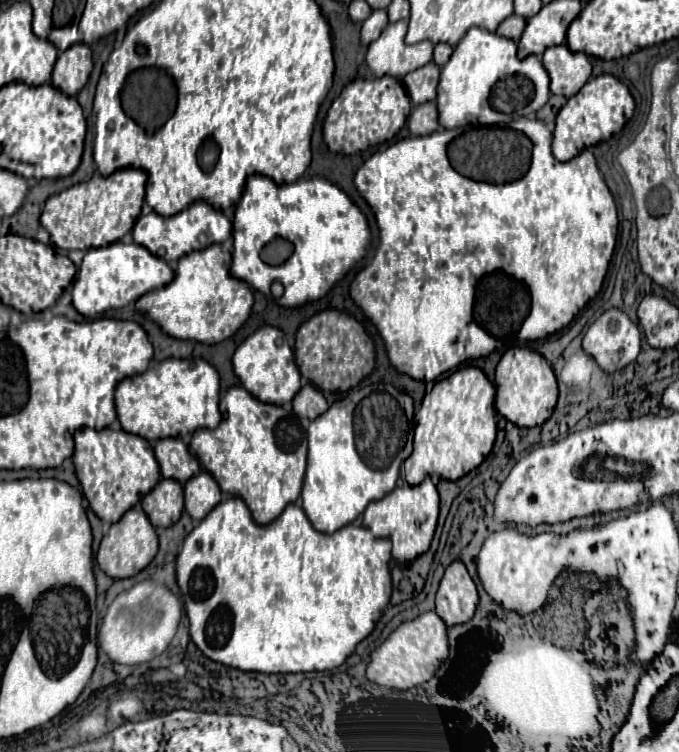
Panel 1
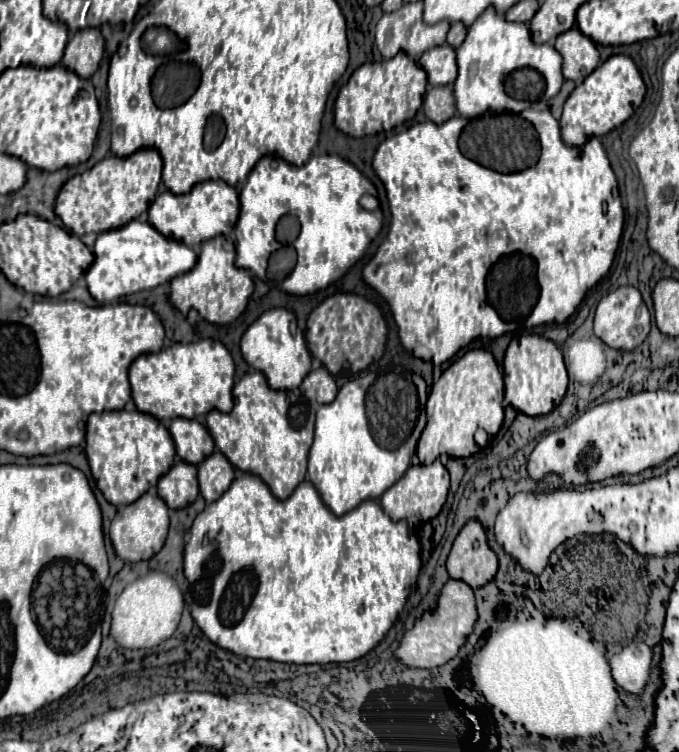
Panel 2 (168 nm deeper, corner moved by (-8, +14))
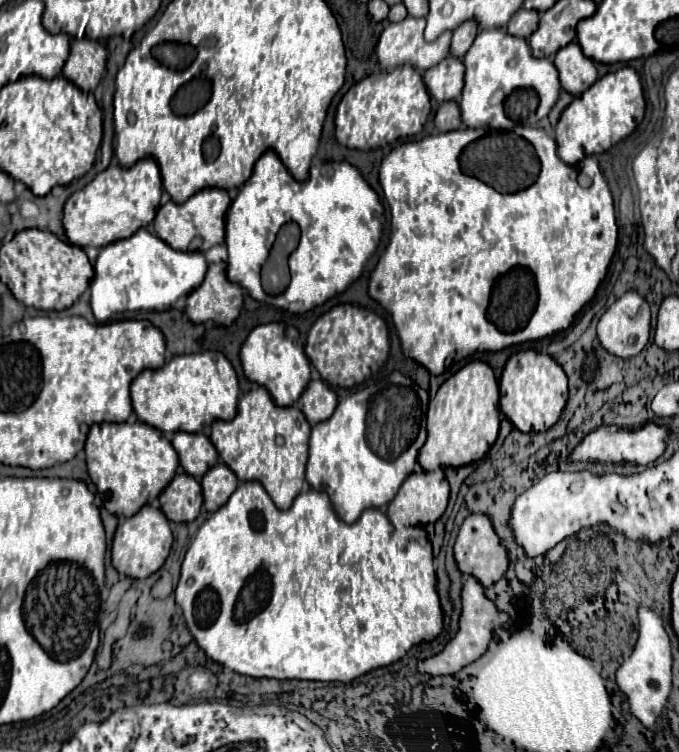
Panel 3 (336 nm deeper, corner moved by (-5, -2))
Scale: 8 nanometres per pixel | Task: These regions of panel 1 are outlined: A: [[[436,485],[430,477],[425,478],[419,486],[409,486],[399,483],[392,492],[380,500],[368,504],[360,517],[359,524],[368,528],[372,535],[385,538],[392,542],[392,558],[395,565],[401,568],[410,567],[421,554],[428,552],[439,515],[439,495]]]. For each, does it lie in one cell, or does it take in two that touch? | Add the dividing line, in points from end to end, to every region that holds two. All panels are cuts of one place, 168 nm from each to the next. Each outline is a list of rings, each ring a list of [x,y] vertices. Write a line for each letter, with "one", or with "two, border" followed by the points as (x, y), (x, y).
A: one

